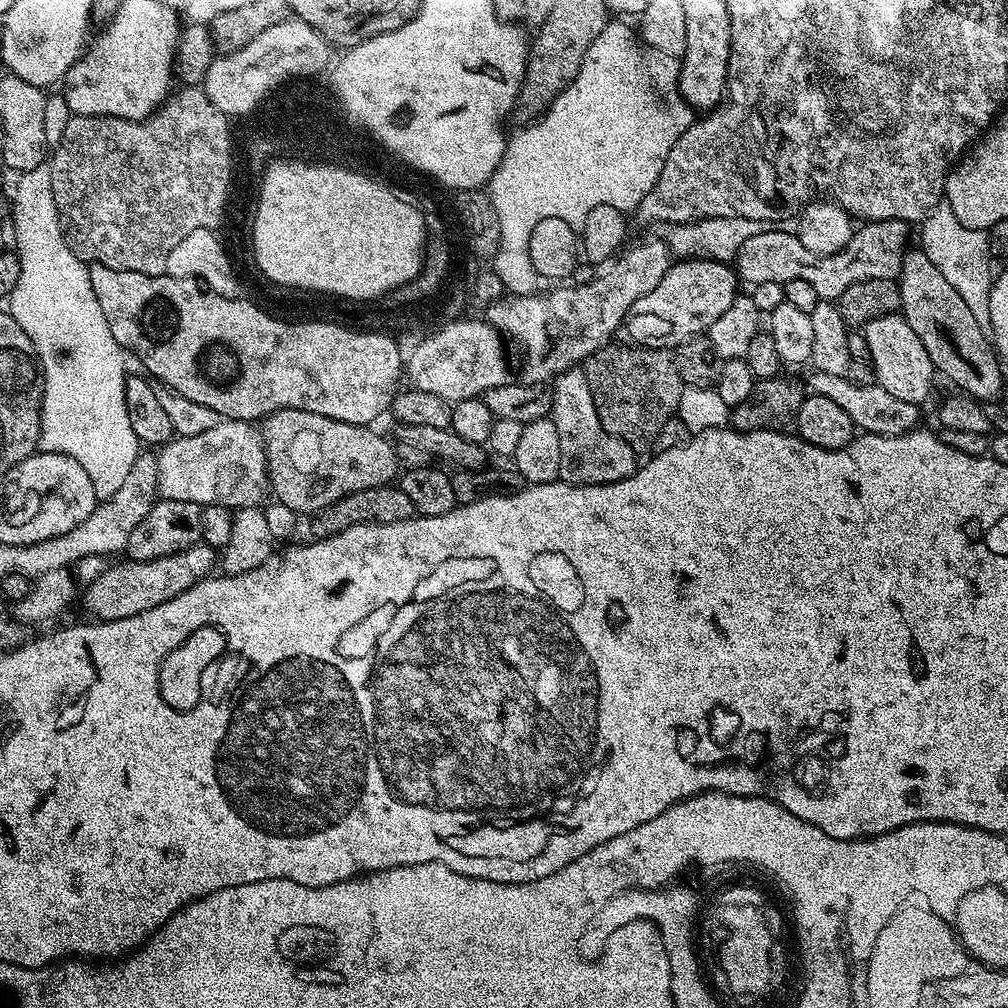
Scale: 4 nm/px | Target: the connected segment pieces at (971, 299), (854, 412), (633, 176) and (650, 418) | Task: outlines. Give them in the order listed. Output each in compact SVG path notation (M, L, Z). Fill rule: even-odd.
M944 202L939 208L935 208L927 218L919 225L920 244L919 247L942 270L942 275L954 290L958 290L960 297L970 306L974 318L985 326L990 322L990 290L994 279L994 268L992 263L994 257L988 245L987 231L978 228L962 228L958 218L954 218L954 210Z
M815 370L809 371L806 388L811 395L831 398L841 410L846 410L861 433L869 436L901 436L913 431L920 420L921 405L902 402L902 398L894 398L878 383L870 386L854 384L851 380L838 374L826 374Z
M609 22L604 27L602 34L590 42L586 50L586 58L578 70L576 77L569 82L568 88L558 94L558 98L553 100L548 106L548 111L539 117L535 122L521 127L520 133L516 137L509 139L504 145L504 157L492 179L486 185L486 191L492 198L492 205L498 214L500 232L520 232L520 236L508 236L508 240L520 240L524 244L524 232L531 232L533 226L544 218L562 218L563 221L573 226L582 226L586 222L586 214L598 206L614 206L620 212L631 213L650 194L652 187L658 182L658 174L662 174L662 166L666 166L666 154L678 142L681 134L694 122L694 109L680 97L680 60L670 54L645 50L637 33L627 28L624 22Z
M605 345L585 360L582 367L587 386L602 428L643 452L653 445L666 422L676 416L685 383L671 349L614 345Z

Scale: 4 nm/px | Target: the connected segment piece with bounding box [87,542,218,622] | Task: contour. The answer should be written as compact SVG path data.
M203 542L190 546L186 550L178 550L178 554L166 554L166 558L153 560L134 560L124 558L121 564L110 564L104 571L87 585L88 608L97 621L121 620L134 618L134 614L142 614L146 610L154 610L154 606L162 606L162 602L170 602L170 598L178 598L190 586L207 580L213 575L218 564L217 549Z

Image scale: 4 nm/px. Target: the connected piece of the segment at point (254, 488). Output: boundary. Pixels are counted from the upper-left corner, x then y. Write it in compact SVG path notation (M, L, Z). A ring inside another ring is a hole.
M221 418L218 426L202 434L176 436L159 449L158 459L158 492L166 500L194 502L201 506L220 504L226 509L235 510L263 505L264 495L267 497L270 492L264 441L260 439L259 431L247 420Z

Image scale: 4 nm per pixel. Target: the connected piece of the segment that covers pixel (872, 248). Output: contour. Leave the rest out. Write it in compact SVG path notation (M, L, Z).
M873 220L864 222L853 231L850 242L838 254L823 256L814 254L802 246L799 235L788 232L767 232L761 230L748 238L738 250L734 267L736 275L748 286L762 282L776 282L784 285L794 278L802 278L802 282L810 282L814 290L818 290L821 301L836 302L840 295L854 282L866 282L870 278L886 278L896 280L900 274L900 263L904 253L909 251L908 231L910 225L906 220Z

